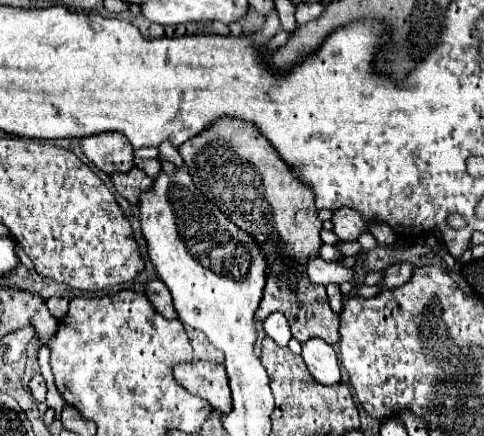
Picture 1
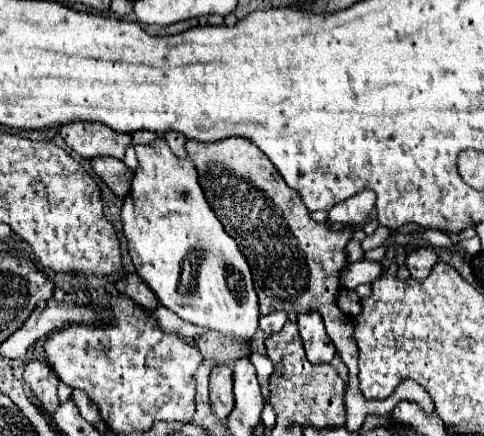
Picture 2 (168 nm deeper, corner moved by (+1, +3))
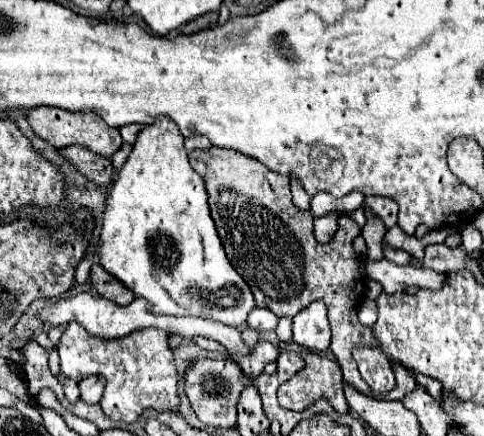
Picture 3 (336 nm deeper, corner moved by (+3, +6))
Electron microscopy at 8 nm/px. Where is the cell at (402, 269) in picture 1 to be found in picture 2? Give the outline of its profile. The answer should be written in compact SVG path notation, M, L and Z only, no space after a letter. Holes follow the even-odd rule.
M421 246L421 248L413 250L413 252L407 256L405 264L409 266L411 278L415 278L415 280L425 280L425 276L429 276L429 272L431 272L433 264L437 264L437 260L439 260L439 256L437 256L435 248L431 248L431 246Z

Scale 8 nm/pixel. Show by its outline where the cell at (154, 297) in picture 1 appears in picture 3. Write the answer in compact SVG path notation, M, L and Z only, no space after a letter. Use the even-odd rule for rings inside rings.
M101 265L91 267L91 283L103 297L115 301L117 305L127 305L135 299L135 293L129 293L129 289L115 277L111 277L111 273L107 273Z

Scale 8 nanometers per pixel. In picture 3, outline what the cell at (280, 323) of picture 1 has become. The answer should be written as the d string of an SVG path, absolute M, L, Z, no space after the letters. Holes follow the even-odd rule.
M255 307L247 319L247 325L257 331L275 331L277 323L279 323L279 317L275 317L275 313L259 307Z

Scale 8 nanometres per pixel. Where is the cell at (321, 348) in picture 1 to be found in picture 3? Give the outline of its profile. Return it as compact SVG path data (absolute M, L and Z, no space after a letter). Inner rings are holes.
M313 301L293 317L293 341L311 351L329 349L331 331L323 301Z

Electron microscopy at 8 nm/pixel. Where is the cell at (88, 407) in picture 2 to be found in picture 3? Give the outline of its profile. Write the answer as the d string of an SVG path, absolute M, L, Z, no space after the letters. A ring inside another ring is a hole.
M87 377L79 381L79 391L81 391L81 399L89 405L99 403L101 393L103 393L103 379L99 377Z

